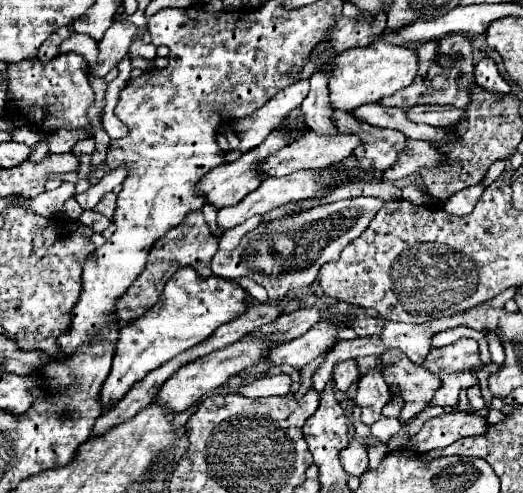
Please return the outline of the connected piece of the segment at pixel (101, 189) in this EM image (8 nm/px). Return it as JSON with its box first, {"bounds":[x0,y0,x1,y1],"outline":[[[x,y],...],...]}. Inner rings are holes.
{"bounds":[76,166,128,210],"outline":[[[118,166],[116,170],[112,170],[110,174],[106,174],[96,186],[90,186],[86,192],[78,194],[76,200],[80,202],[80,206],[84,210],[92,210],[110,190],[114,190],[114,186],[122,184],[122,180],[126,178],[126,174],[128,174],[128,170],[124,166]]]}

